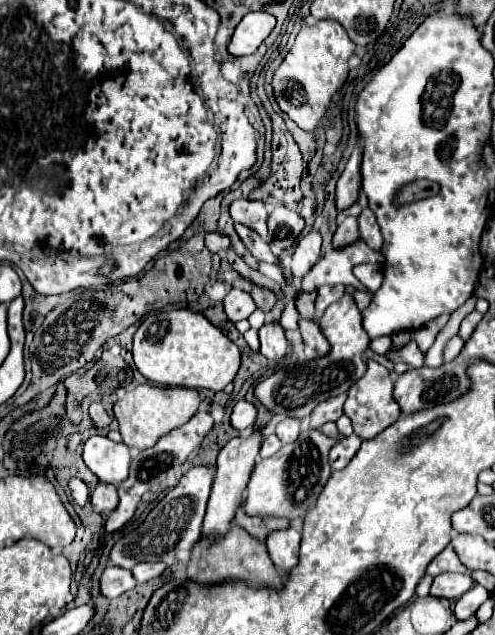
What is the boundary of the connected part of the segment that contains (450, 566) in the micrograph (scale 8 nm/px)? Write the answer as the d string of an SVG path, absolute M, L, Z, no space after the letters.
M447 545L427 567L427 573L429 575L441 575L441 573L447 573L447 571L457 571L457 573L467 573L467 567L459 561L459 557L455 555L453 547Z

